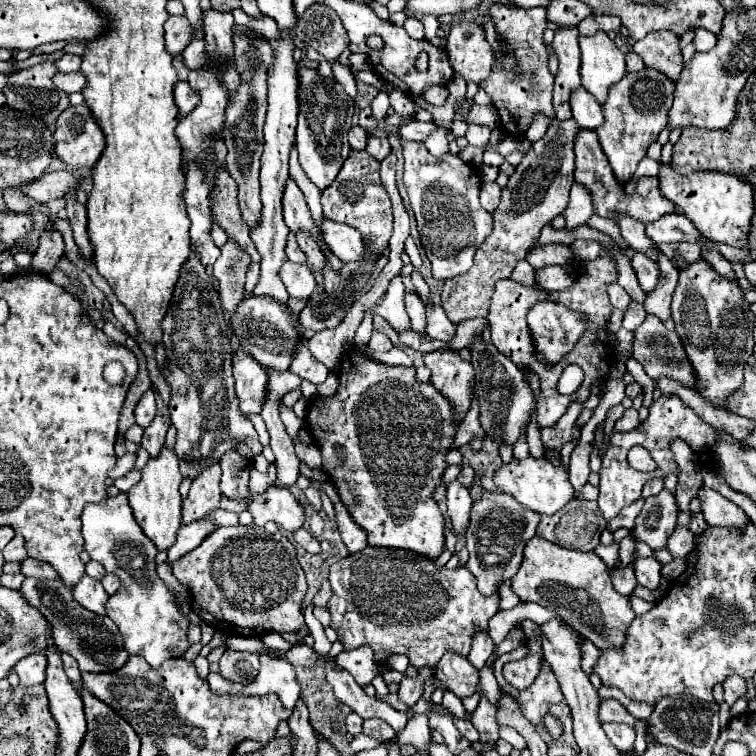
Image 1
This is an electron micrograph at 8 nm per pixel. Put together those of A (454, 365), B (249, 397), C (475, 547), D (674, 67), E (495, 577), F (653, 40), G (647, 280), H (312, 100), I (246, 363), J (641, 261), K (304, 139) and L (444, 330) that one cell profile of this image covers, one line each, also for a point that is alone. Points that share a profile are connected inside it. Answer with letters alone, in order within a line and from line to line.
A
B I
C E
D F
G J
H K
L

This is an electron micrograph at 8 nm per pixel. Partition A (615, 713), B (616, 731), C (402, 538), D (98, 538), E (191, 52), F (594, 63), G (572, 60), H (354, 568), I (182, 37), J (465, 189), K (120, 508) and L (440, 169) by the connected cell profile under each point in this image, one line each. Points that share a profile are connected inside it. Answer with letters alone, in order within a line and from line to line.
A
B
C
D K
E
F
G
H
I
J L

